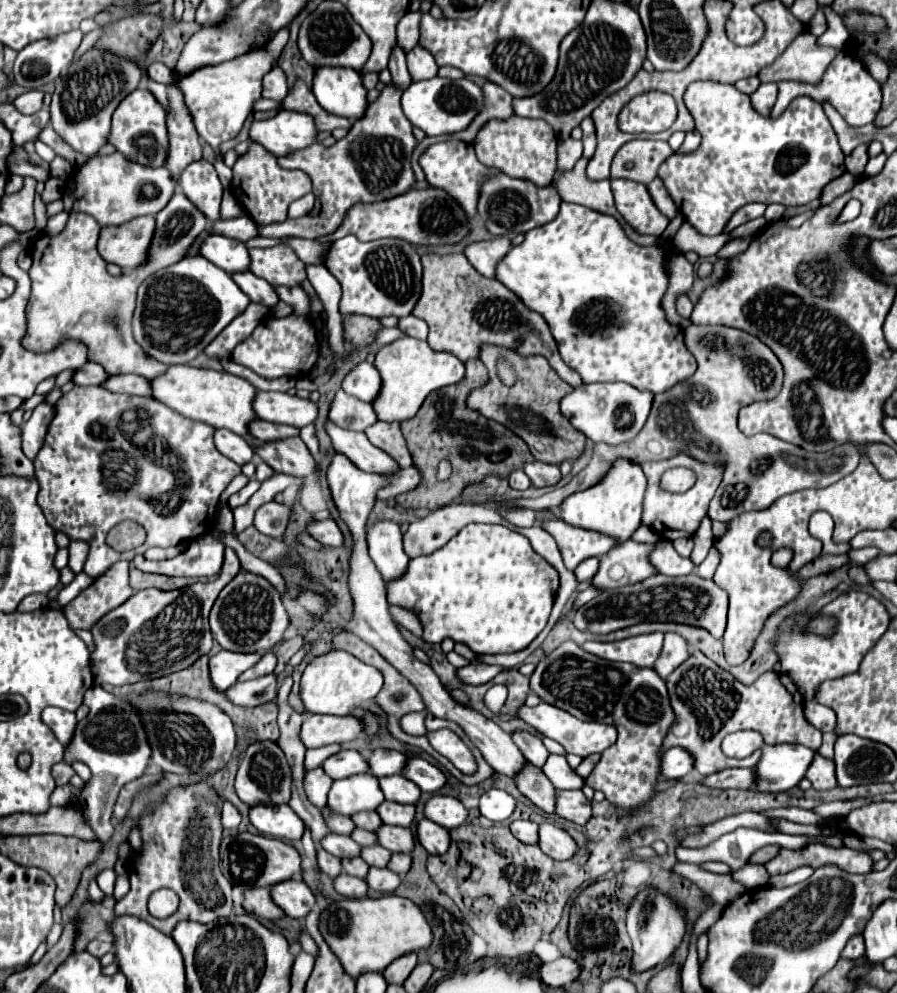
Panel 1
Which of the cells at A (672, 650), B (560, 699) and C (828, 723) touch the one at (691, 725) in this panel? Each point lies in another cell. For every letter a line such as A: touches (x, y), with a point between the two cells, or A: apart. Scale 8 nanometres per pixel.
A: touches (679, 665)
B: touches (672, 713)
C: touches (807, 720)

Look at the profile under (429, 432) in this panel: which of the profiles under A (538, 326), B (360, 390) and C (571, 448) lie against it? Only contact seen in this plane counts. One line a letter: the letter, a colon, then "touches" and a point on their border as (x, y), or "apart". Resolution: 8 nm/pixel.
A: touches (470, 358)
B: apart
C: touches (490, 418)

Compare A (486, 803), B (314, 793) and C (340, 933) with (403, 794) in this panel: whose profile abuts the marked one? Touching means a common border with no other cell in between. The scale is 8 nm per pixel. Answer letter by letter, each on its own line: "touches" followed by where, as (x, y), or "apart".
A: apart
B: apart
C: apart

